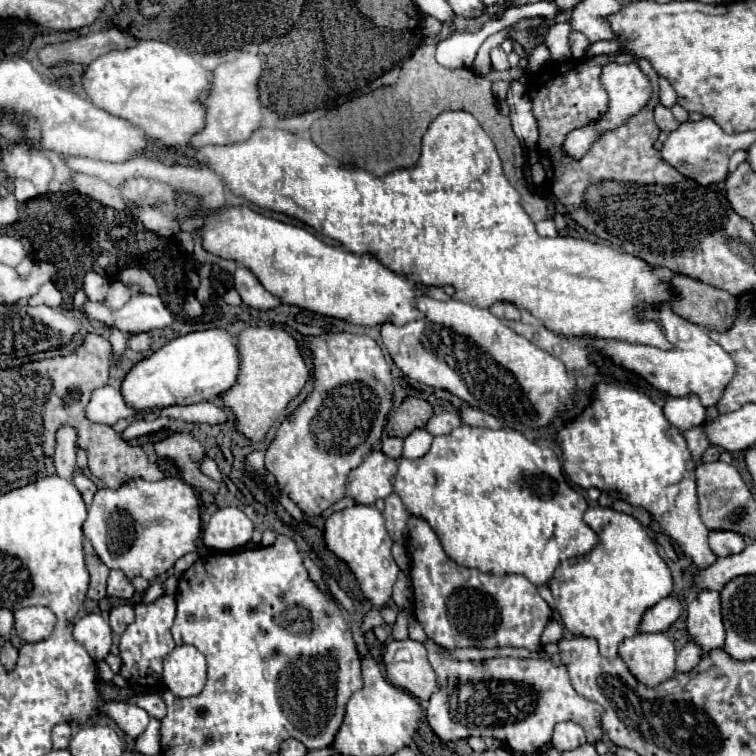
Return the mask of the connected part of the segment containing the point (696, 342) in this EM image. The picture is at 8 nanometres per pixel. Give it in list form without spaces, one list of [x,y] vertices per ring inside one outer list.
[[[664,307],[660,309],[660,313],[652,313],[652,317],[660,321],[660,327],[664,329],[668,341],[672,343],[672,349],[656,349],[650,345],[628,345],[624,341],[588,341],[588,337],[580,337],[580,341],[586,347],[594,347],[602,351],[616,365],[638,373],[658,391],[664,391],[672,397],[684,397],[694,393],[700,397],[704,407],[716,405],[724,387],[730,383],[730,379],[736,373],[736,365],[732,357],[716,341],[710,339],[706,329],[700,329],[700,325],[692,325],[690,321],[684,321],[672,309]]]

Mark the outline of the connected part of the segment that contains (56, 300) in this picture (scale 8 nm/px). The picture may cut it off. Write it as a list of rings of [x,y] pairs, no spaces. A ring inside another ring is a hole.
[[[46,283],[40,287],[40,291],[28,301],[30,305],[48,305],[48,307],[60,307],[62,293],[56,289],[54,283]]]

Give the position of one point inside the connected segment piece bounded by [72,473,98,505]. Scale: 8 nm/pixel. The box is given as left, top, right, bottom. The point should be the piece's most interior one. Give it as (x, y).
(86, 486)

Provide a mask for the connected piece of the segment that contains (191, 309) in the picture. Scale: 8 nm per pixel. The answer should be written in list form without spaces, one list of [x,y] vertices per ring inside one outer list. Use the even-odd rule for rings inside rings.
[[[188,295],[186,301],[184,301],[184,307],[182,307],[182,315],[184,317],[190,317],[190,319],[196,319],[202,313],[204,313],[204,309],[198,299],[194,295]]]

